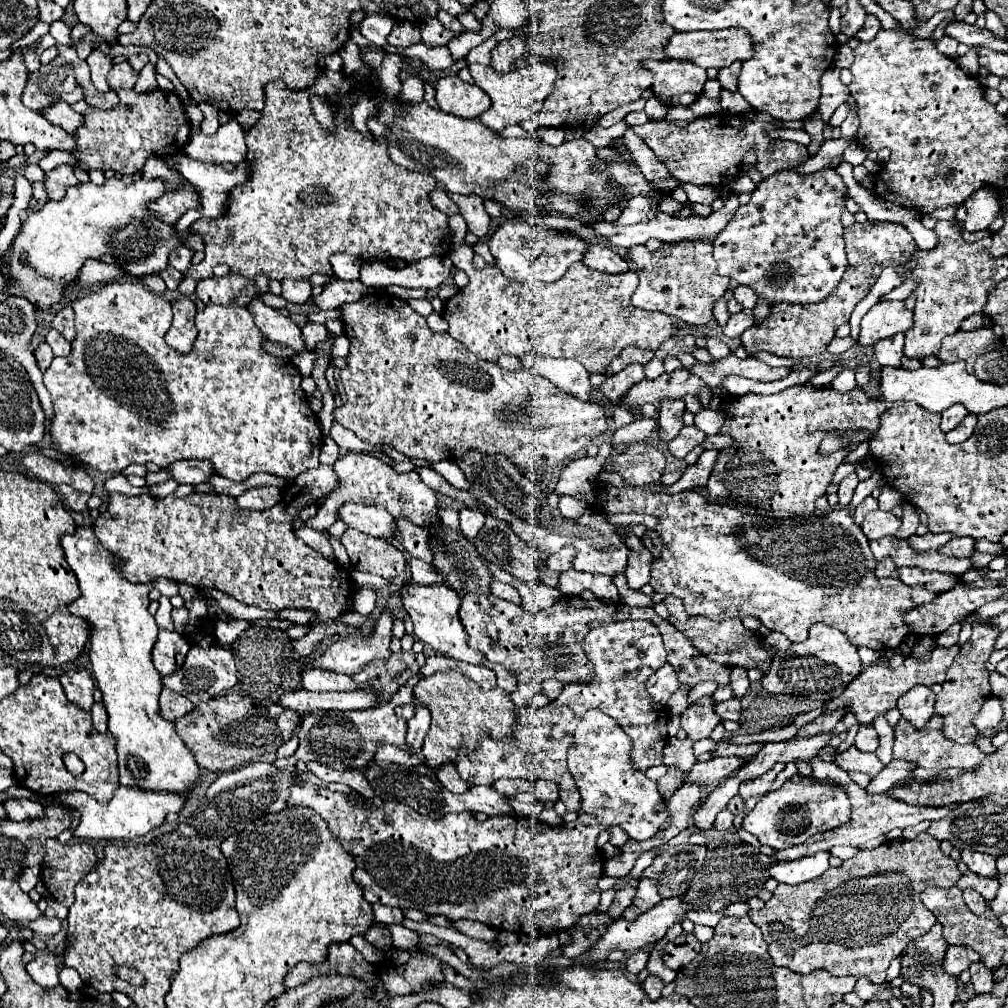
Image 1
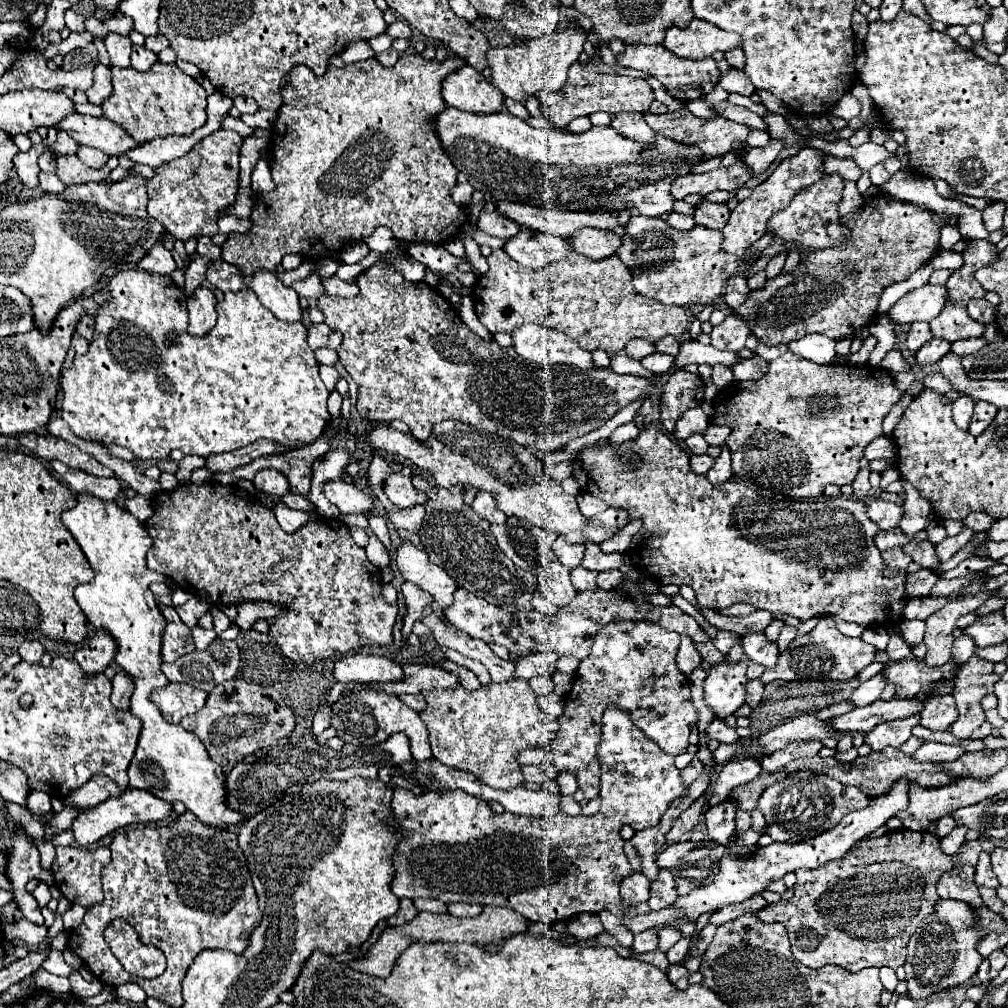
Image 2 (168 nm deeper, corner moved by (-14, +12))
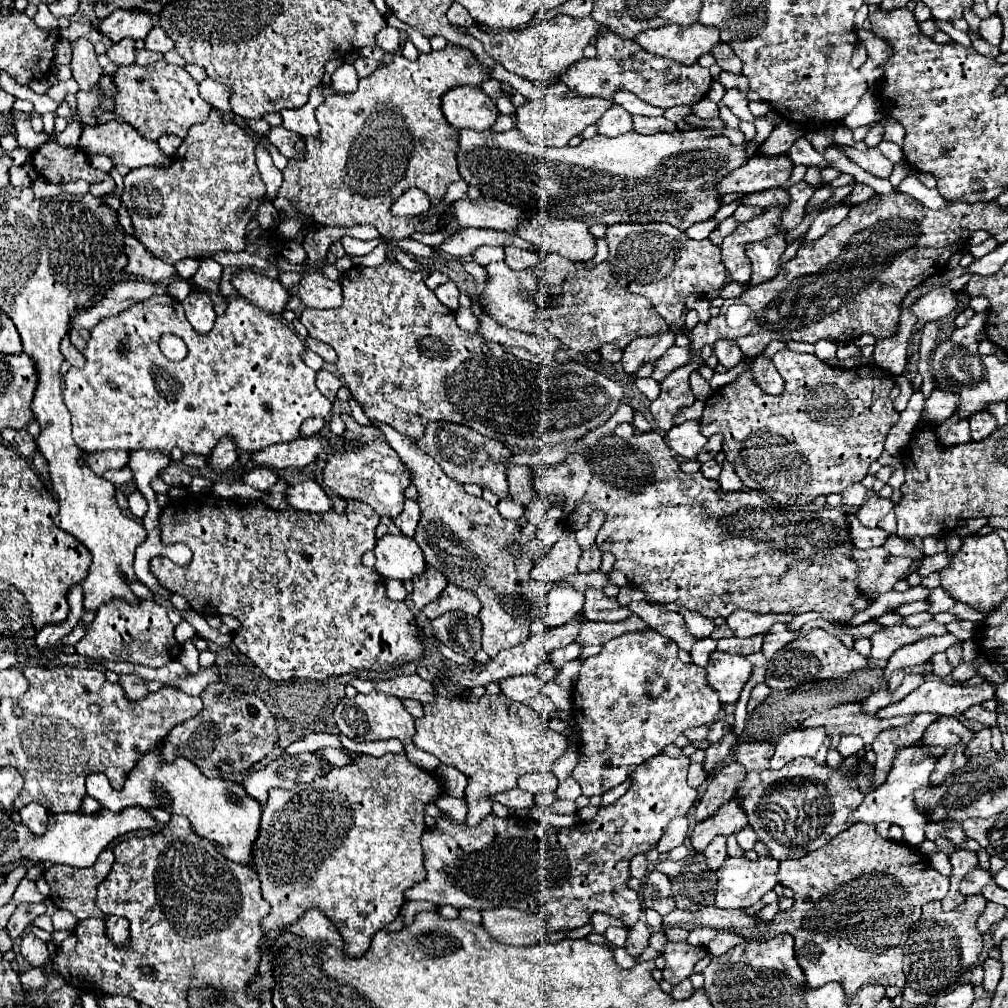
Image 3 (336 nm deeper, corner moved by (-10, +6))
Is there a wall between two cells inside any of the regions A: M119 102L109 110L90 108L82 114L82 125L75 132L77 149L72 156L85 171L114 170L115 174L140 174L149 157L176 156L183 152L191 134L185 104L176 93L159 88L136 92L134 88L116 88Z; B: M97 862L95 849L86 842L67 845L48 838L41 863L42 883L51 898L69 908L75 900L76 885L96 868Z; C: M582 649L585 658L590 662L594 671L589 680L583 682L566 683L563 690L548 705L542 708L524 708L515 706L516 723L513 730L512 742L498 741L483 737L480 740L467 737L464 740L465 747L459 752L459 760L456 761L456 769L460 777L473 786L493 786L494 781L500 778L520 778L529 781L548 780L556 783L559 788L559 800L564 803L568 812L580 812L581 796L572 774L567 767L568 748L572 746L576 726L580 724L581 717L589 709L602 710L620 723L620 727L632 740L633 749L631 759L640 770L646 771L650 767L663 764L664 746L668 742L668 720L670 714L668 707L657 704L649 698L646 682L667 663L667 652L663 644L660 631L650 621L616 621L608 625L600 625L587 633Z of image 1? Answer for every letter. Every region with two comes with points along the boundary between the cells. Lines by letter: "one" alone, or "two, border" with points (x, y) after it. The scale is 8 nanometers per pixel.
A: one
B: one
C: one

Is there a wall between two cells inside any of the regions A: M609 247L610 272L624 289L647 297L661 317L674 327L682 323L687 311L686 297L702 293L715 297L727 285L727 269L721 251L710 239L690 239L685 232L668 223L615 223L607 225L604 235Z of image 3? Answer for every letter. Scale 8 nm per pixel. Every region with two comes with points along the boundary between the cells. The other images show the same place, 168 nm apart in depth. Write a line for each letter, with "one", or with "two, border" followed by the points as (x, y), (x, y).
A: one

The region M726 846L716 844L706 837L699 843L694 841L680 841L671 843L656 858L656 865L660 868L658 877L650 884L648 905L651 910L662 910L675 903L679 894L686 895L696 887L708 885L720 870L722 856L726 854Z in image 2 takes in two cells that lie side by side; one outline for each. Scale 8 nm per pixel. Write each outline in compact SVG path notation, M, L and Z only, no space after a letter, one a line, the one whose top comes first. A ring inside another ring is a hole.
M707 837L699 843L694 843L694 841L680 841L668 845L658 855L658 858L656 858L656 865L670 872L677 884L677 892L681 895L686 895L692 889L708 885L714 881L714 877L716 877L718 870L720 870L722 856L726 854L726 851L726 846L716 844L716 841L712 841L712 839Z
M660 868L658 877L650 884L648 905L651 910L662 910L675 903L679 897L677 884L666 869Z

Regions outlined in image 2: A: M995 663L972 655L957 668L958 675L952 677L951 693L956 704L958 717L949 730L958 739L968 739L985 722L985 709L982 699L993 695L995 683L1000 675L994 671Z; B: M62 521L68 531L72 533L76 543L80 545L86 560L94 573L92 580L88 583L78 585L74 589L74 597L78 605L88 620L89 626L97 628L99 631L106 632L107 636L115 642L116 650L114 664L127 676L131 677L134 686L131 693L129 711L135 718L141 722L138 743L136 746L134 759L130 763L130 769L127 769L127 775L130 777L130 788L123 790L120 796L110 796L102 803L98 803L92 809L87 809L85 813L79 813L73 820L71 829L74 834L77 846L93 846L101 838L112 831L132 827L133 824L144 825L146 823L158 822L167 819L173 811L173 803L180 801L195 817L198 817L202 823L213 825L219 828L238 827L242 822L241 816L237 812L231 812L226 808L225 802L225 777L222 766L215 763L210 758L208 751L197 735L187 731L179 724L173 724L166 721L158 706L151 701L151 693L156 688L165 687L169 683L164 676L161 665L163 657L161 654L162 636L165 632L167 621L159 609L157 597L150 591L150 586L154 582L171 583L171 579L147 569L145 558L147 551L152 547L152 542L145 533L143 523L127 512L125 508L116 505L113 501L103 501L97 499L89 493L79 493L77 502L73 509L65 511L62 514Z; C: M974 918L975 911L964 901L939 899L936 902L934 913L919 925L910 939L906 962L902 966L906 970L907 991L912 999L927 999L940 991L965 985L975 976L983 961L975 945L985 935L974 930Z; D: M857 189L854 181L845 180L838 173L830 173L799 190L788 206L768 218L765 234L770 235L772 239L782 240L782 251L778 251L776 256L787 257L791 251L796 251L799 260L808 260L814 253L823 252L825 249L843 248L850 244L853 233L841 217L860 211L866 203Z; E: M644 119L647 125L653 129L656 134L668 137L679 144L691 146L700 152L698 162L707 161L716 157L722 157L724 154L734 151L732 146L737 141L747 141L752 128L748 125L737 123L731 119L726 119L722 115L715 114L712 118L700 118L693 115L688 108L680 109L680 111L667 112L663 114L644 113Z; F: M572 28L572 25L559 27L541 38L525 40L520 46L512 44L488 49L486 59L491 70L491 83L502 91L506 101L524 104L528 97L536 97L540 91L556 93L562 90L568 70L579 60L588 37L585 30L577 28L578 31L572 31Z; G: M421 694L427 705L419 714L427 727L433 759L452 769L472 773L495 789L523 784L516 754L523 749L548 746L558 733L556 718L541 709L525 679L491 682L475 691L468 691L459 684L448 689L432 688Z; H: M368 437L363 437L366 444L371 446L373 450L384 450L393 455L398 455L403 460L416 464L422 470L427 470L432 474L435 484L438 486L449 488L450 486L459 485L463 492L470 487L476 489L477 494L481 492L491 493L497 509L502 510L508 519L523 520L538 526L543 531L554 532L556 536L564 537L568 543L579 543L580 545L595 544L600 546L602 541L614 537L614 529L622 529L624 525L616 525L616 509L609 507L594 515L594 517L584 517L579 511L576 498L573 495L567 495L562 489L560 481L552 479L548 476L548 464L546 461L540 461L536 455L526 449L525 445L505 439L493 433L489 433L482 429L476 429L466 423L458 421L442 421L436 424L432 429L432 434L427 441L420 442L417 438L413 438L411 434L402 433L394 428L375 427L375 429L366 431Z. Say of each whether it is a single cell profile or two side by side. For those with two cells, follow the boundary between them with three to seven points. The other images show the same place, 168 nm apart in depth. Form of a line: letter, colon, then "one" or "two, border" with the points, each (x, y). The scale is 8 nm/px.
A: one
B: two, border (130, 788), (148, 790), (172, 804)
C: one
D: two, border (845, 180), (837, 206), (837, 214), (840, 217)
E: one
F: one
G: one
H: one

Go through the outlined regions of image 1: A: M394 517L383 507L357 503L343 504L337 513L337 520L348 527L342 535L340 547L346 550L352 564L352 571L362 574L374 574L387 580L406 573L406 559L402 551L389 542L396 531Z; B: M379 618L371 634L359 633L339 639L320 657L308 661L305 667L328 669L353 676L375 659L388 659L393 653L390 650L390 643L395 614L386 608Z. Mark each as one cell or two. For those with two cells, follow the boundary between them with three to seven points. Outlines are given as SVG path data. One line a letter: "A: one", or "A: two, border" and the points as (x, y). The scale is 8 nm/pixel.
A: two, border (348, 528), (351, 527), (368, 535), (388, 540)
B: one

